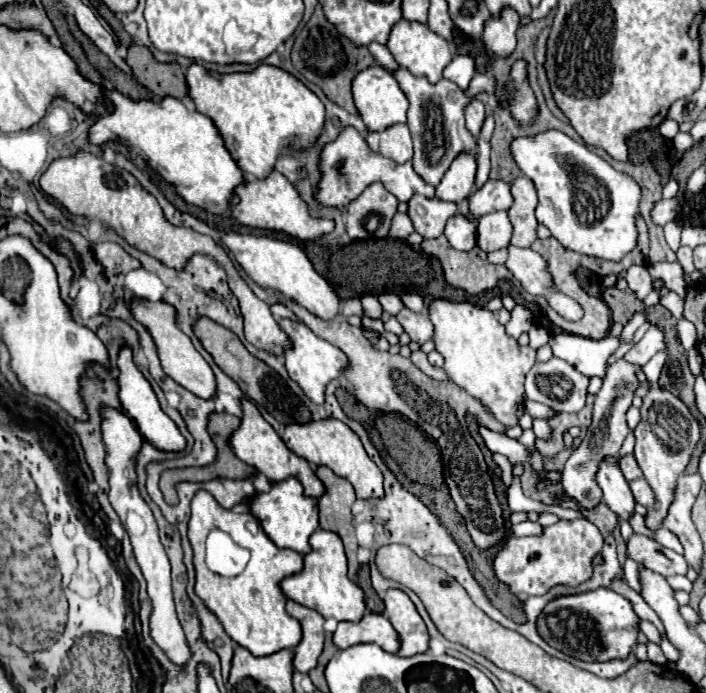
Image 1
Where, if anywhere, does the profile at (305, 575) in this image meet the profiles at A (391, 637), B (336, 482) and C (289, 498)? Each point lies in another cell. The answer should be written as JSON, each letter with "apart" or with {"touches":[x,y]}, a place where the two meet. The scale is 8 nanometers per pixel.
{"A":{"touches":[353,621]},"B":{"touches":[344,550]},"C":{"touches":[309,542]}}

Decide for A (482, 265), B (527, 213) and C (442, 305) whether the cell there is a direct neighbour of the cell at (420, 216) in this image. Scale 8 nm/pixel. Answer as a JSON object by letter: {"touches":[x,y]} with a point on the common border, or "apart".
{"A":{"touches":[433,238]},"B":"apart","C":"apart"}

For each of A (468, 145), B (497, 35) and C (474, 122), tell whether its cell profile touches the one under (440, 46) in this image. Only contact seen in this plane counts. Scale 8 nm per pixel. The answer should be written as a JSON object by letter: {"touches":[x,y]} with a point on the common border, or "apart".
{"A":{"touches":[420,76]},"B":"apart","C":"apart"}

